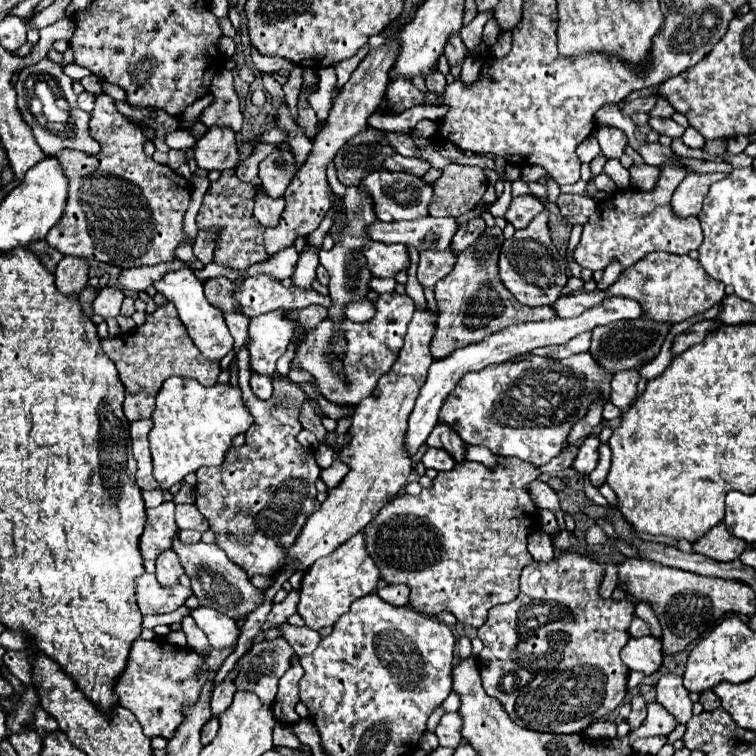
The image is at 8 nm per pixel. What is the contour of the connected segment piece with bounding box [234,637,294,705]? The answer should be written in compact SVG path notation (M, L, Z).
M266 639L256 643L250 653L240 661L240 673L236 677L236 689L256 693L262 703L272 705L278 693L280 677L290 669L294 649L286 639Z

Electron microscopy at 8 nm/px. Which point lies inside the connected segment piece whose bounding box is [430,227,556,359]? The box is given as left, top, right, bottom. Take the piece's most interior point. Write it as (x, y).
(473, 303)

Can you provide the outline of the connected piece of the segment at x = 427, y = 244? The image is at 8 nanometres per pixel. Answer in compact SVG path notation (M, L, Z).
M422 217L414 221L398 221L398 223L374 223L374 227L366 227L366 235L370 235L372 241L382 241L382 243L402 243L402 245L412 245L418 251L426 249L436 249L444 251L454 233L458 229L456 219L444 217Z

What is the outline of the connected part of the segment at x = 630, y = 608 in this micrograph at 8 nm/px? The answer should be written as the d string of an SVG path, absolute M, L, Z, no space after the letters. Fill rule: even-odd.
M562 551L548 563L534 561L530 565L526 565L522 569L522 575L520 575L520 593L518 593L518 597L514 601L506 603L506 605L496 605L496 607L490 609L486 623L478 629L478 637L484 643L484 649L478 655L478 669L482 671L480 675L482 675L484 691L490 697L494 697L494 699L498 699L502 703L502 707L506 709L506 713L510 715L510 719L514 723L518 723L518 725L522 725L526 729L544 731L544 733L580 733L582 729L592 725L596 719L612 713L616 707L622 705L622 701L624 701L624 697L628 693L628 667L622 663L620 651L630 639L628 627L630 627L630 621L634 617L634 601L632 599L614 601L612 597L602 599L598 595L602 579L604 579L604 567L602 565L598 565L596 561L592 561L588 557L582 557L582 555L574 553L574 551Z

